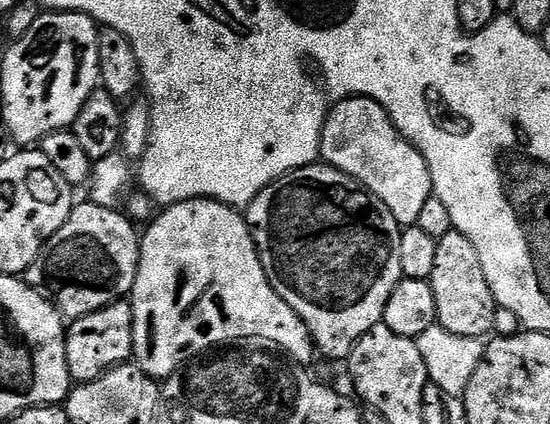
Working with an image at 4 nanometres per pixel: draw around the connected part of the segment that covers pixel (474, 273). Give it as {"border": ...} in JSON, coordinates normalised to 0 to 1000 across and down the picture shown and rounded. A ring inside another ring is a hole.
{"border":[[[824,540],[811,547],[811,557],[793,564],[793,583],[795,611],[789,613],[789,642],[782,663],[798,776],[807,776],[802,781],[824,800],[885,800],[902,776],[898,745],[905,724],[891,689],[891,670],[884,670],[884,649],[876,644],[876,613],[869,613],[862,575],[855,575],[855,566],[840,557],[840,547]]]}

